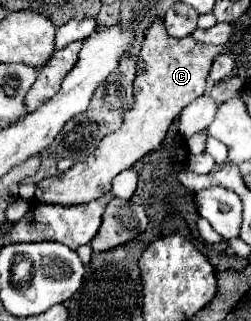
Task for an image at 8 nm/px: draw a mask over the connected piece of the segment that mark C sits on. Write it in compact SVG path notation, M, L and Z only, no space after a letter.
M155 19L155 23L147 29L145 33L145 41L143 41L143 49L139 53L139 73L135 79L135 105L131 111L125 113L125 123L119 131L109 133L99 147L95 149L95 153L91 157L87 157L83 163L75 163L69 171L65 171L63 175L53 175L47 179L41 179L37 183L35 189L35 199L39 203L51 203L51 205L81 205L81 203L91 203L99 197L103 197L105 193L111 191L111 181L115 175L119 175L125 169L131 169L133 163L137 163L141 157L145 157L149 151L157 149L169 129L169 125L173 123L173 119L181 113L183 107L187 107L191 101L195 101L199 95L205 93L205 81L207 75L211 71L211 63L215 61L215 57L219 53L227 53L231 51L229 45L223 47L213 47L213 45L203 45L197 43L191 35L183 37L183 39L175 39L171 35L167 35L163 21Z

